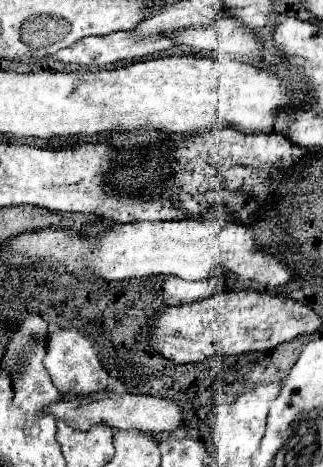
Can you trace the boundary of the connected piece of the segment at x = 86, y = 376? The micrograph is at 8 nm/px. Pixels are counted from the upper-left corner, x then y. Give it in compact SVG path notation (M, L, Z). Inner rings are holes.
M61 328L57 332L53 332L49 336L49 344L47 344L47 356L43 360L45 368L49 370L49 376L53 380L53 384L63 392L63 394L93 394L93 392L101 392L107 388L107 380L109 374L101 364L99 352L95 350L97 342L87 336L83 330L77 328Z

